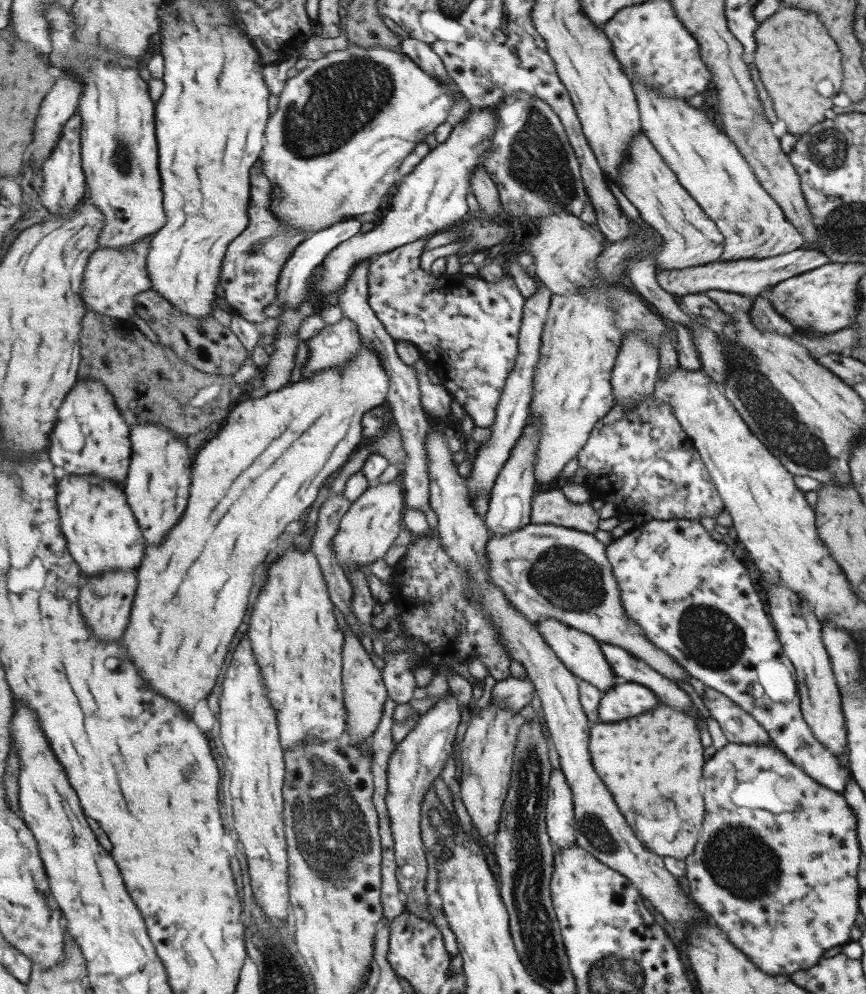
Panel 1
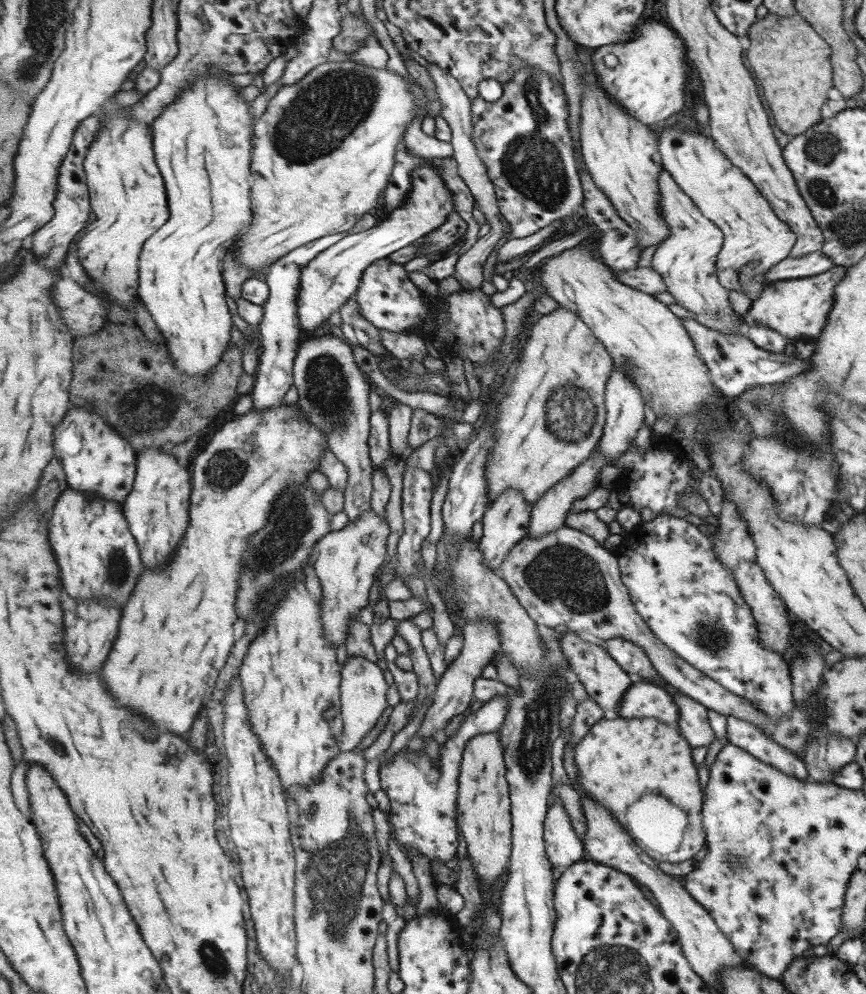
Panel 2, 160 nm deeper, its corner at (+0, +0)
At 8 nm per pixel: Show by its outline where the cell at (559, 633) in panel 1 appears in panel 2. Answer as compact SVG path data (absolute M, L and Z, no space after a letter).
M573 631L564 633L561 639L565 656L570 660L570 669L577 674L581 684L588 690L588 693L603 710L607 712L607 717L616 719L618 717L618 705L623 700L624 693L631 685L632 677L619 665L619 663L597 644L586 642L579 638Z

